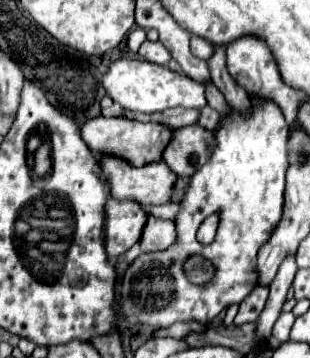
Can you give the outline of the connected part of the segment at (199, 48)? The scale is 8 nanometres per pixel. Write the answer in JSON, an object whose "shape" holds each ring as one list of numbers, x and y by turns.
{"shape":[[192,36,190,50,192,50,192,54,196,54,196,58,202,58,202,60,206,60,206,62,208,62,208,58,212,56,212,46,210,46,206,40,196,38,196,36]]}

